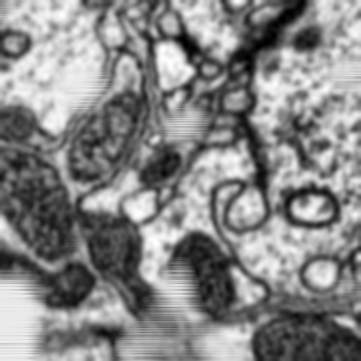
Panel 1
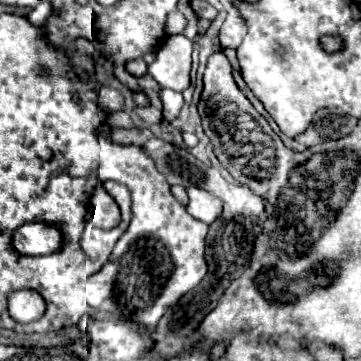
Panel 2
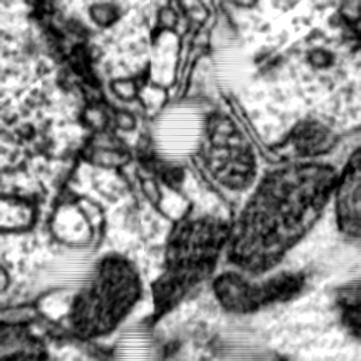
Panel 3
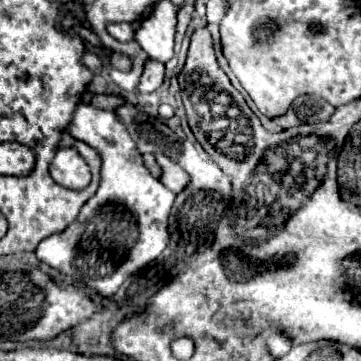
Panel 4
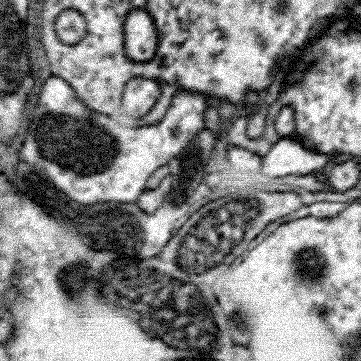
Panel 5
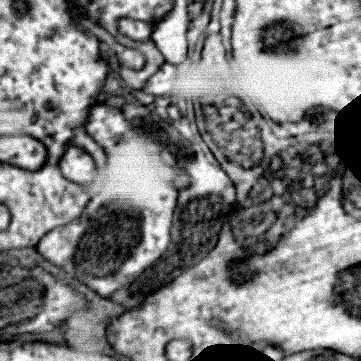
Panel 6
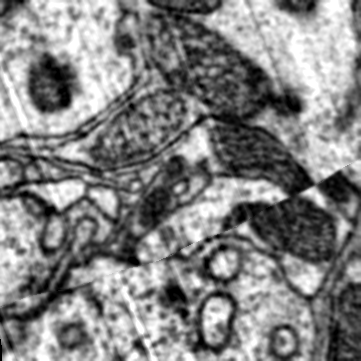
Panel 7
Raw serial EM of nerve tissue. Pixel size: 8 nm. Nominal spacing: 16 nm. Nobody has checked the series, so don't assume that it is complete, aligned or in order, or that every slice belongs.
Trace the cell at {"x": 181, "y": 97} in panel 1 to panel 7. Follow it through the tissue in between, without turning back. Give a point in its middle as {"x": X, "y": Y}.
{"x": 108, "y": 199}

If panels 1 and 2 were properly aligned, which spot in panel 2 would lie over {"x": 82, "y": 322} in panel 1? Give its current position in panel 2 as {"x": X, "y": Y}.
{"x": 262, "y": 321}

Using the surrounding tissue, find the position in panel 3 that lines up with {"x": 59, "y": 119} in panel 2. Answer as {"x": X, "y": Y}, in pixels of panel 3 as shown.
{"x": 43, "y": 98}

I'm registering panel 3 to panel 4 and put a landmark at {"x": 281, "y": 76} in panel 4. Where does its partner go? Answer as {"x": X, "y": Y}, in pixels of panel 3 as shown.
{"x": 282, "y": 105}

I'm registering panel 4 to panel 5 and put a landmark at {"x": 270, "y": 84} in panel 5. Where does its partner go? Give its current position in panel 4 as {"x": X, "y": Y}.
{"x": 81, "y": 39}

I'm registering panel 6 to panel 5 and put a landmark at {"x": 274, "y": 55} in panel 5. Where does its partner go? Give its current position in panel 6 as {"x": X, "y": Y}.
{"x": 67, "y": 24}

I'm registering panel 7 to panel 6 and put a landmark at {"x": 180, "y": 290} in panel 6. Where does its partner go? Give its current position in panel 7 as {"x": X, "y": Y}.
{"x": 311, "y": 160}

